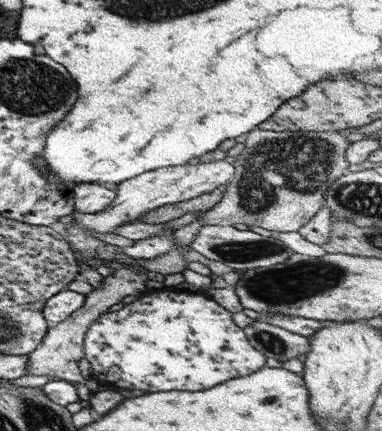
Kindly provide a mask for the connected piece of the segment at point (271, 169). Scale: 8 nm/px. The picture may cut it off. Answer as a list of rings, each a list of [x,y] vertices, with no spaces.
[[[255,127],[240,140],[243,143],[243,149],[233,161],[234,175],[225,187],[222,199],[205,210],[204,217],[199,222],[189,223],[186,227],[176,230],[173,233],[175,245],[188,247],[196,232],[205,225],[245,224],[247,227],[255,226],[269,232],[298,232],[324,205],[324,194],[329,185],[342,177],[349,167],[345,160],[345,153],[350,143],[345,139],[344,132],[276,132]]]

